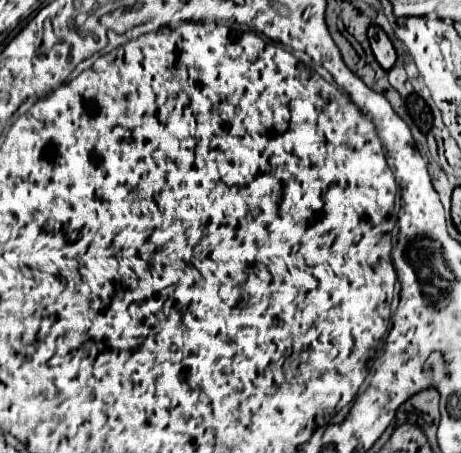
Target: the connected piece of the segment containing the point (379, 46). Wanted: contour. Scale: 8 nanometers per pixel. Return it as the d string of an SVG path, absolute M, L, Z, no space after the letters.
M369 26L367 36L369 36L371 50L373 50L377 62L381 64L381 68L389 70L395 64L395 60L397 60L397 52L395 52L389 36L383 32L381 26Z

